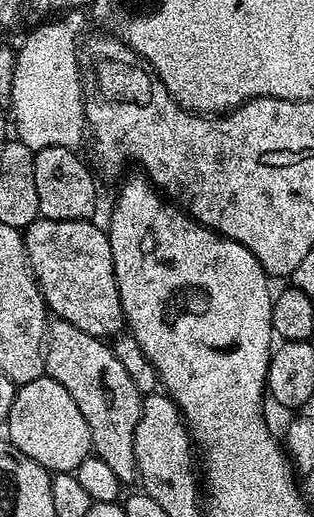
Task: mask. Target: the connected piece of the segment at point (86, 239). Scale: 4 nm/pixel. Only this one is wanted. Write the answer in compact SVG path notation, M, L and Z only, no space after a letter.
M39 217L24 230L27 259L30 260L31 271L38 281L47 310L57 320L72 323L72 327L80 327L80 331L88 331L88 335L113 339L123 332L126 316L122 313L120 295L116 287L116 275L112 267L112 247L105 228L97 229L93 220L53 221L47 217Z

